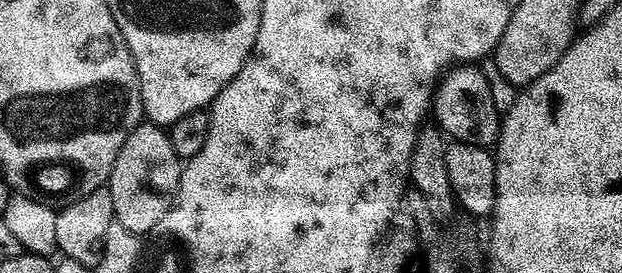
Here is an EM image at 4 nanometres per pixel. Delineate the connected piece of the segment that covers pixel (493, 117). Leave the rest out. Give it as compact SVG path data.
M457 64L441 74L431 103L431 114L442 134L455 142L473 142L477 146L492 147L501 130L501 118L495 108L493 85L477 64Z

